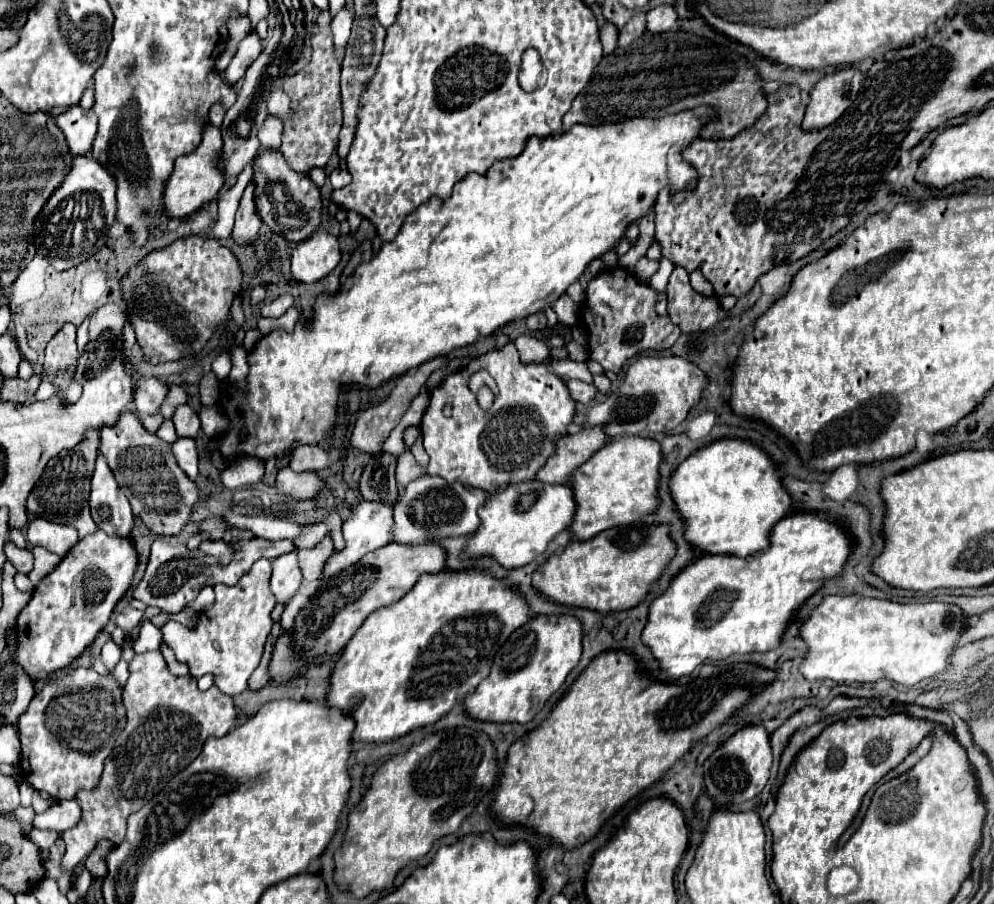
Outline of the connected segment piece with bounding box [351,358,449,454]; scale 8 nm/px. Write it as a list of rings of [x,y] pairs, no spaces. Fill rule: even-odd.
[[[435,358],[435,360],[429,360],[429,362],[421,364],[419,368],[409,370],[407,374],[403,374],[403,376],[397,380],[397,386],[393,388],[391,396],[389,396],[385,402],[377,404],[377,406],[371,406],[371,408],[367,408],[365,412],[359,414],[359,418],[357,418],[357,422],[355,422],[355,438],[351,440],[351,448],[359,448],[359,450],[363,450],[363,452],[367,452],[367,454],[377,454],[377,452],[381,452],[383,442],[387,440],[387,436],[391,434],[391,430],[399,424],[401,416],[403,416],[405,410],[409,408],[411,400],[413,400],[413,398],[419,394],[419,390],[425,386],[425,382],[427,382],[427,378],[431,376],[431,372],[437,370],[439,366],[447,364],[447,362],[449,362],[447,358]]]

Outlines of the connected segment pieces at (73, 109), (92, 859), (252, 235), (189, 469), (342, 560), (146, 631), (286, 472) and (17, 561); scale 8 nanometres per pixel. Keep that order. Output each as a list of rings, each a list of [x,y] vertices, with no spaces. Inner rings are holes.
[[[79,104],[69,106],[67,112],[55,118],[57,126],[63,130],[69,150],[75,156],[91,154],[91,144],[97,134],[97,118],[93,110],[83,110]]]
[[[99,840],[97,846],[93,848],[93,852],[89,854],[89,858],[85,860],[85,866],[91,870],[93,876],[97,878],[103,878],[107,874],[107,862],[105,862],[105,856],[107,852],[113,848],[113,844],[109,840]]]
[[[249,184],[239,202],[231,238],[239,246],[251,246],[257,240],[259,230],[261,230],[261,218],[257,218],[257,212],[253,212],[253,184]]]
[[[177,438],[173,444],[171,444],[171,450],[177,458],[177,464],[181,466],[181,470],[191,478],[195,480],[197,478],[197,464],[199,464],[199,458],[197,458],[197,450],[195,450],[195,442],[193,438]]]
[[[361,500],[357,504],[357,508],[347,516],[345,524],[343,524],[343,534],[345,534],[345,550],[339,554],[333,554],[327,564],[325,564],[325,572],[323,578],[329,578],[333,574],[337,574],[337,570],[345,570],[345,566],[353,566],[353,562],[357,562],[357,558],[363,558],[365,554],[377,550],[379,546],[389,544],[389,530],[391,530],[391,508],[383,502],[367,502]]]
[[[143,622],[139,636],[133,640],[133,650],[137,654],[143,654],[143,652],[159,650],[159,646],[161,646],[161,630],[155,628],[151,622]]]
[[[287,466],[287,468],[279,470],[279,474],[277,474],[277,488],[283,494],[293,496],[295,500],[299,500],[299,498],[311,498],[321,486],[323,486],[323,480],[315,472],[295,474]]]
[[[5,542],[3,546],[3,552],[7,556],[7,560],[15,566],[17,572],[21,574],[29,574],[31,568],[33,568],[33,554],[29,548],[17,548],[13,542]]]

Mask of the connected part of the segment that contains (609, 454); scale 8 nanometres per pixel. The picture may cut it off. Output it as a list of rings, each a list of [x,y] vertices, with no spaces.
[[[621,436],[607,442],[597,450],[583,466],[571,472],[571,488],[577,502],[577,510],[569,532],[575,540],[589,540],[599,532],[637,522],[639,518],[657,510],[657,480],[661,464],[661,446],[651,438]]]

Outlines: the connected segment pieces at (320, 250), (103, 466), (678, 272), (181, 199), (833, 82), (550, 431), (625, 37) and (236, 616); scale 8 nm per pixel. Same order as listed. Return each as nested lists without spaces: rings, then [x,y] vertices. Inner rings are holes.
[[[319,230],[291,250],[291,274],[297,282],[313,284],[333,272],[339,260],[337,238]]]
[[[99,454],[95,464],[95,474],[91,480],[91,516],[95,524],[107,534],[129,536],[133,528],[133,514],[129,500],[117,486],[113,472],[109,470],[105,458]]]
[[[679,266],[669,276],[667,310],[673,324],[677,324],[683,332],[707,330],[723,320],[717,316],[719,300],[705,298],[699,292],[695,292],[689,284],[687,270]]]
[[[207,124],[199,146],[191,154],[183,154],[175,160],[173,172],[165,182],[163,204],[161,204],[165,214],[169,214],[169,218],[185,218],[195,210],[199,210],[203,204],[207,204],[211,198],[215,198],[215,194],[223,186],[221,162],[217,162],[217,150],[221,150],[219,128],[213,124]]]
[[[855,66],[837,70],[833,76],[823,76],[809,92],[803,130],[819,130],[835,122],[857,98],[861,78],[863,74]]]
[[[505,344],[499,350],[491,350],[479,358],[475,358],[469,364],[469,368],[449,376],[441,384],[441,388],[435,388],[431,392],[429,408],[421,422],[423,444],[429,454],[427,472],[441,476],[449,482],[463,482],[467,486],[481,488],[489,494],[493,494],[495,490],[503,490],[505,486],[515,484],[515,482],[533,480],[533,474],[541,466],[545,466],[549,454],[553,454],[555,442],[567,434],[567,424],[573,420],[573,414],[575,414],[575,402],[573,402],[573,398],[569,398],[565,380],[561,380],[553,372],[549,372],[545,368],[545,364],[523,364],[519,360],[515,346]],[[479,370],[487,370],[499,388],[499,394],[487,412],[481,412],[475,394],[471,394],[471,390],[469,390],[469,376]],[[445,402],[453,404],[453,414],[449,418],[445,418],[441,412]]]
[[[637,12],[627,24],[625,28],[619,32],[619,42],[617,46],[629,46],[633,40],[637,40],[641,34],[645,32],[645,12]]]
[[[257,560],[249,574],[245,574],[235,586],[215,584],[215,602],[211,608],[203,610],[193,628],[181,626],[177,622],[167,622],[163,626],[163,638],[173,646],[179,662],[189,666],[193,678],[201,678],[211,672],[215,676],[215,686],[229,694],[241,694],[247,690],[247,680],[261,662],[265,638],[273,626],[271,610],[277,600],[269,590],[271,562]]]

